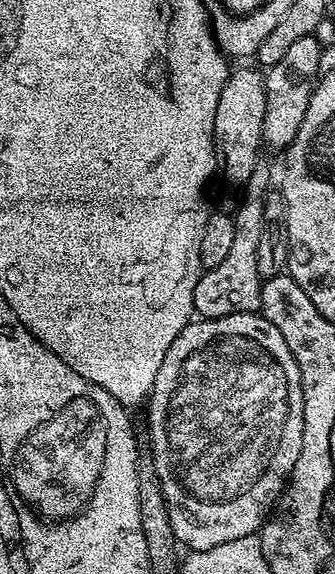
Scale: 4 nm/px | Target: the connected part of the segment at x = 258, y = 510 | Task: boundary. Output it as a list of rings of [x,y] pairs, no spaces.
[[[258,312],[229,314],[223,318],[202,318],[192,320],[172,340],[172,348],[164,356],[164,364],[160,364],[158,378],[154,381],[154,389],[150,392],[150,442],[148,448],[154,454],[156,472],[160,476],[160,484],[164,488],[164,500],[168,504],[168,516],[172,524],[175,539],[187,551],[220,548],[220,544],[228,544],[232,540],[240,540],[240,536],[252,536],[261,531],[262,523],[271,513],[272,507],[282,497],[286,483],[300,456],[300,448],[304,440],[304,396],[300,368],[288,352],[288,344],[284,344],[284,336],[280,336],[280,328],[272,324]]]

